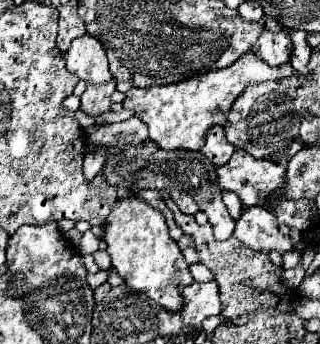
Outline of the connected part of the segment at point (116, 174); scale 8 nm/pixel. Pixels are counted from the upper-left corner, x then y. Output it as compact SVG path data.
M147 142L145 148L127 146L123 150L107 148L109 154L109 182L113 186L125 186L129 190L141 190L141 188L153 188L153 190L173 190L179 188L181 192L189 194L199 210L203 210L209 216L209 224L213 226L217 240L227 240L233 236L235 220L229 216L223 198L221 188L217 186L217 174L215 166L205 158L201 152L191 150L161 150L155 142Z

